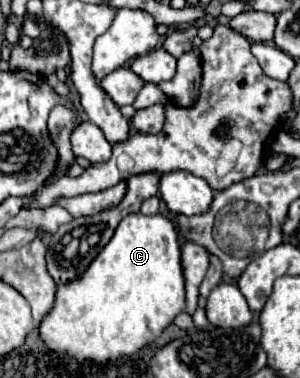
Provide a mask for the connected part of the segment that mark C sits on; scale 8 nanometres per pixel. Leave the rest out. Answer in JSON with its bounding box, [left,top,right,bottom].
[40,215,186,361]

